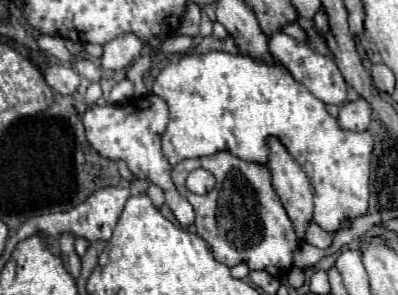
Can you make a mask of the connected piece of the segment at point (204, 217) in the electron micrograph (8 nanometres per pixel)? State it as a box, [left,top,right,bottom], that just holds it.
[173,150,299,278]

